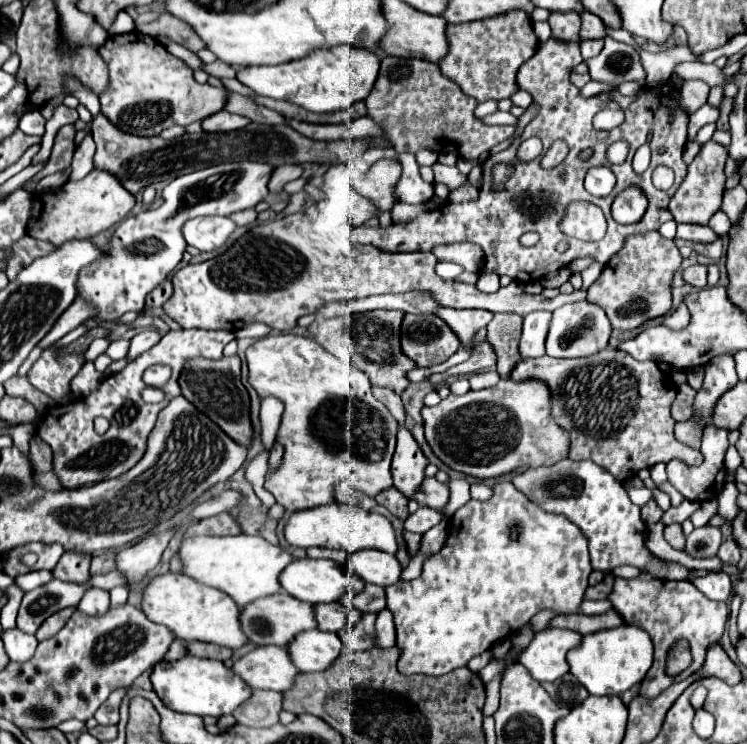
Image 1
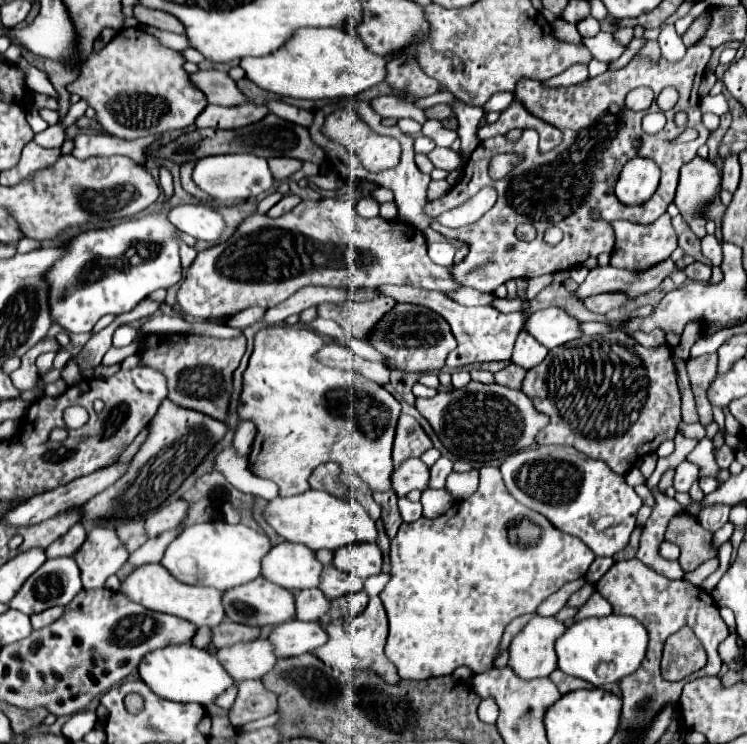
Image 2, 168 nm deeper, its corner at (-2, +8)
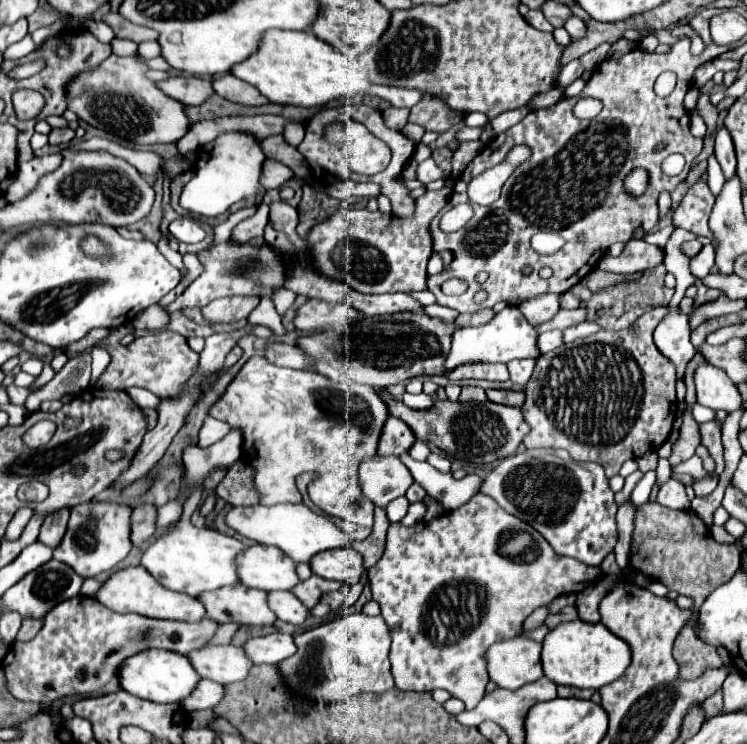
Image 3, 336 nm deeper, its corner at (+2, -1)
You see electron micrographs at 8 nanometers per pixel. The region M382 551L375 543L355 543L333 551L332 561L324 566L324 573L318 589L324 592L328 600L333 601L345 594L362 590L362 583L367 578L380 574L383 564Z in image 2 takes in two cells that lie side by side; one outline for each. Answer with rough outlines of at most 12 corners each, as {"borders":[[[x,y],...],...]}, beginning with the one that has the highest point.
{"borders":[[[375,543],[333,551],[332,566],[367,578],[380,574],[382,551]],[[324,566],[318,589],[333,601],[362,590],[362,580]]]}

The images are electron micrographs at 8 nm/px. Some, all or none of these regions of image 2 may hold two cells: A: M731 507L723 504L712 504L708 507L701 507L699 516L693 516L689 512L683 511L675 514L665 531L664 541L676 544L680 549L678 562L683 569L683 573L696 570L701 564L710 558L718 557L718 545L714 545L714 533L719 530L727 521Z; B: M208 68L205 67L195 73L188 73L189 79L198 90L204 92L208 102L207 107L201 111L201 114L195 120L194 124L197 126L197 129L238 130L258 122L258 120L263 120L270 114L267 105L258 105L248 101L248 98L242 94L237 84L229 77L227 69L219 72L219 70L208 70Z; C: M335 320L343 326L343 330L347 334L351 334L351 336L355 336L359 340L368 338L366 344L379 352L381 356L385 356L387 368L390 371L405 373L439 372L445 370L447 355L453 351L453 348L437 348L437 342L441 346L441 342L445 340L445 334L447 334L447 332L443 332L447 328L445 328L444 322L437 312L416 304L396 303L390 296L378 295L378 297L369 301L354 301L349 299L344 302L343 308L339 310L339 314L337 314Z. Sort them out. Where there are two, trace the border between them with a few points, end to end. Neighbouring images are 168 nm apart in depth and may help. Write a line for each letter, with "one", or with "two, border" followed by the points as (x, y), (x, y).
A: two, border (697, 517), (697, 521), (713, 533)
B: two, border (247, 101), (227, 106), (208, 104)
C: two, border (396, 303), (375, 323), (368, 332), (368, 337)

